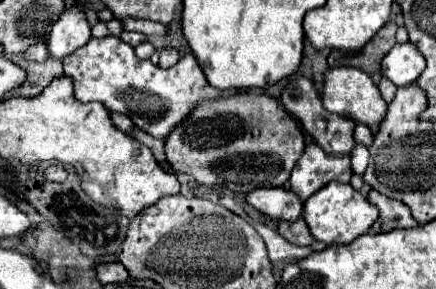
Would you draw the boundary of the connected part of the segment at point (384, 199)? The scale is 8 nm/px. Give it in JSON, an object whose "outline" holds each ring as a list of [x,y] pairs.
{"outline":[[[375,189],[369,191],[369,201],[379,209],[379,221],[381,221],[381,231],[393,231],[393,229],[411,229],[417,227],[419,223],[413,219],[409,207],[403,201],[391,199]]]}

